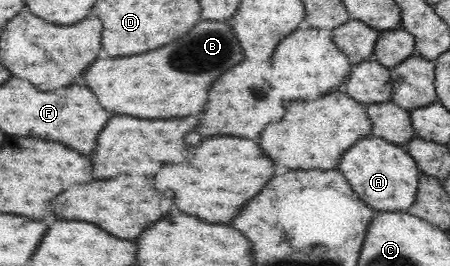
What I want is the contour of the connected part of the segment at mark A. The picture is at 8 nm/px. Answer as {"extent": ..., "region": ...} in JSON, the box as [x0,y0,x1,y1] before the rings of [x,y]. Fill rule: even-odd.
{"extent":[340,136,421,211],"region":[[[374,136],[361,137],[344,152],[340,171],[350,187],[375,211],[407,211],[414,203],[418,177],[421,174],[414,158],[403,146]]]}

